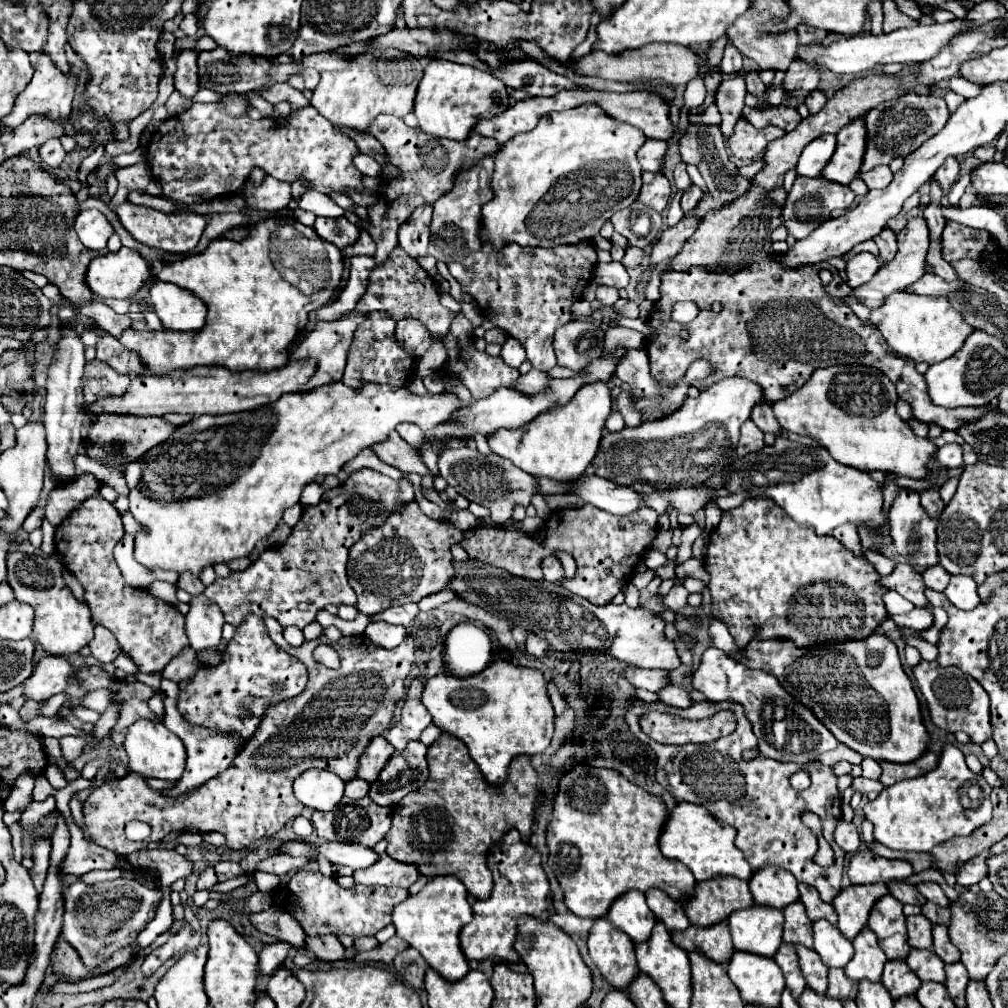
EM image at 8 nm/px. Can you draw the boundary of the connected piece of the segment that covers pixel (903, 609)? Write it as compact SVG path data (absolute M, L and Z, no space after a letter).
M887 591L883 595L883 601L885 601L885 607L889 613L909 613L913 609L913 605L907 599L899 597L895 591Z

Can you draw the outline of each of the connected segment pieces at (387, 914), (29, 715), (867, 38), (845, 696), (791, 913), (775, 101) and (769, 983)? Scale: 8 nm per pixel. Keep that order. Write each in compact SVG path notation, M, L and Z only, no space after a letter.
M299 871L291 877L287 889L291 889L291 907L287 911L291 913L293 919L299 921L303 931L307 935L351 935L351 937L365 937L365 935L375 935L383 927L391 923L391 911L397 903L405 901L409 893L403 887L363 887L363 885L353 885L351 889L343 889L337 885L335 879L323 877L319 871Z
M27 699L27 701L19 707L19 717L27 723L27 721L31 721L31 719L35 719L35 717L41 715L43 705L45 705L45 701L43 701L43 703L35 703L33 699Z
M953 19L947 23L935 23L935 25L915 25L915 27L905 27L881 37L873 35L859 35L851 39L839 39L831 45L799 45L797 57L803 57L811 65L819 65L821 69L829 69L833 73L861 73L861 71L871 71L873 67L885 65L885 63L923 63L923 59L931 59L931 55L937 55L947 43L959 35L961 31L971 29L971 23L967 19Z
M871 633L861 641L833 643L827 647L795 647L791 639L751 639L751 643L747 643L739 655L731 655L731 659L741 661L745 667L775 675L783 683L783 689L789 695L795 695L795 699L799 699L799 703L803 703L807 709L811 709L839 743L847 745L849 749L855 747L853 751L863 757L871 757L875 761L909 763L927 749L929 735L923 727L917 695L901 667L897 647L887 635Z
M801 901L791 903L791 907L783 909L785 913L785 927L783 927L783 941L787 943L801 943L805 947L813 947L811 935L811 919L807 919L805 907Z
M768 86L766 90L766 96L768 102L771 105L779 106L784 103L787 94L782 86L776 86L776 87Z
M733 951L727 963L727 973L741 991L745 1003L779 1007L785 979L773 959L755 959L755 955L743 955L743 951Z

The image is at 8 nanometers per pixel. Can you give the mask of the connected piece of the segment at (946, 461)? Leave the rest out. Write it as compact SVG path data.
M957 443L943 445L943 447L937 451L937 457L939 457L939 461L941 461L945 467L949 467L949 469L963 465L963 459L961 459L961 445L957 445Z

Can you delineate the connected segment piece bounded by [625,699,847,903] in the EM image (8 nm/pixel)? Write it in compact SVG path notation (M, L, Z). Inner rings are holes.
M631 699L625 709L625 721L627 721L631 733L637 735L637 739L647 745L653 745L655 741L649 739L641 731L637 719L639 719L639 715L647 713L649 709L673 713L673 715L679 715L685 719L705 719L721 709L735 711L739 727L729 737L717 739L707 745L691 745L689 743L689 745L675 747L675 757L671 759L671 767L669 767L669 775L667 775L669 793L675 797L675 801L703 805L719 821L733 825L737 829L735 845L743 851L747 863L753 869L759 869L767 863L779 865L779 867L791 871L797 881L813 885L819 891L821 899L831 903L831 899L837 895L837 891L841 887L841 877L845 871L845 855L847 855L833 841L835 821L841 815L841 797L839 797L839 789L837 789L837 775L833 773L833 769L823 765L821 761L811 761L807 765L795 765L795 763L781 763L781 761L775 761L775 759L763 757L763 755L759 755L751 761L745 761L743 751L757 749L757 737L751 729L751 723L747 723L747 717L743 715L743 707L739 707L739 703L703 701L703 703L693 703L687 709L679 709L679 707L663 705L659 701L645 703L641 699ZM801 769L811 775L811 787L807 791L797 791L789 785L789 777ZM805 809L813 811L813 813L821 813L823 837L829 841L829 845L835 853L835 863L831 867L821 867L819 863L815 863L815 855L819 851L817 837L799 819L799 813Z

